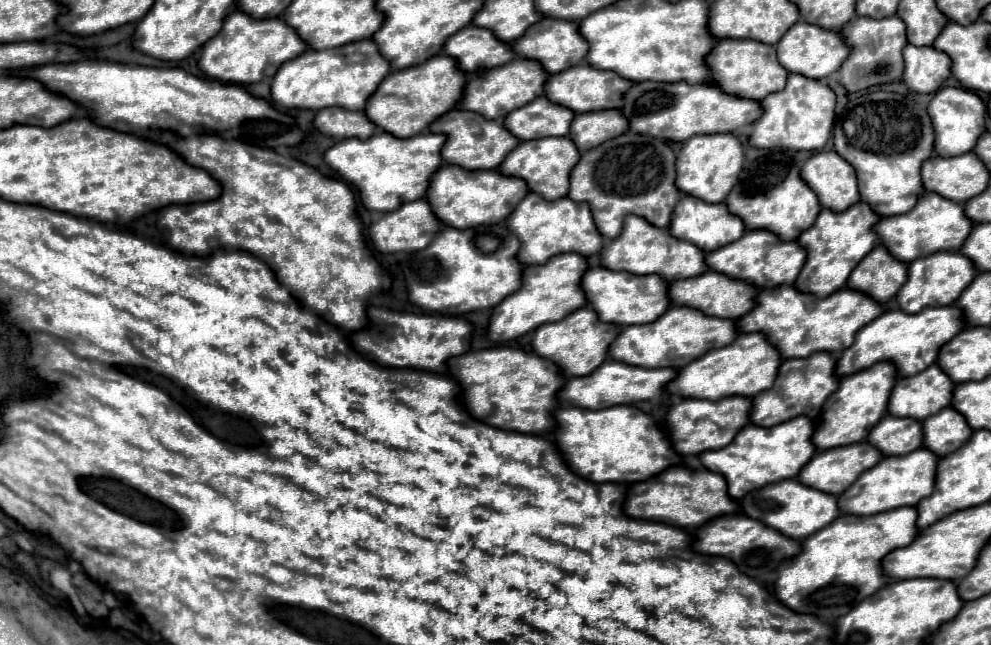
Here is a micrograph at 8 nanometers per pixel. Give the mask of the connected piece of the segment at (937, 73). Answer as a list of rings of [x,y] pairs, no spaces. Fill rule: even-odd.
[[[907,44],[903,48],[903,58],[905,58],[903,84],[907,84],[915,92],[921,94],[935,92],[951,76],[951,62],[947,62],[947,54],[931,50],[931,46]]]

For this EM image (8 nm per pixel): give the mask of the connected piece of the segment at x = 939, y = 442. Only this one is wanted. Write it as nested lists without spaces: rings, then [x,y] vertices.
[[[949,406],[923,420],[923,436],[923,446],[943,458],[943,454],[959,450],[959,446],[971,438],[971,426],[963,422],[963,414],[955,414]]]

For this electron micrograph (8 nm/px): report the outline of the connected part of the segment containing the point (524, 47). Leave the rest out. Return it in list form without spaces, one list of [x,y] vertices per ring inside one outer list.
[[[541,18],[535,26],[531,26],[523,38],[513,42],[515,54],[523,58],[539,60],[549,74],[557,74],[571,66],[579,66],[585,62],[587,56],[587,42],[583,42],[583,34],[579,34],[577,22],[563,22],[557,18]]]

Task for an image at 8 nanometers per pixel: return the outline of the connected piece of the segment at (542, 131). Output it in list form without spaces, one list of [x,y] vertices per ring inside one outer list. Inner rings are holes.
[[[539,96],[527,106],[513,110],[505,118],[505,126],[519,140],[535,140],[547,136],[567,136],[571,118],[575,118],[571,110],[559,110],[559,106],[551,106],[547,98]]]

